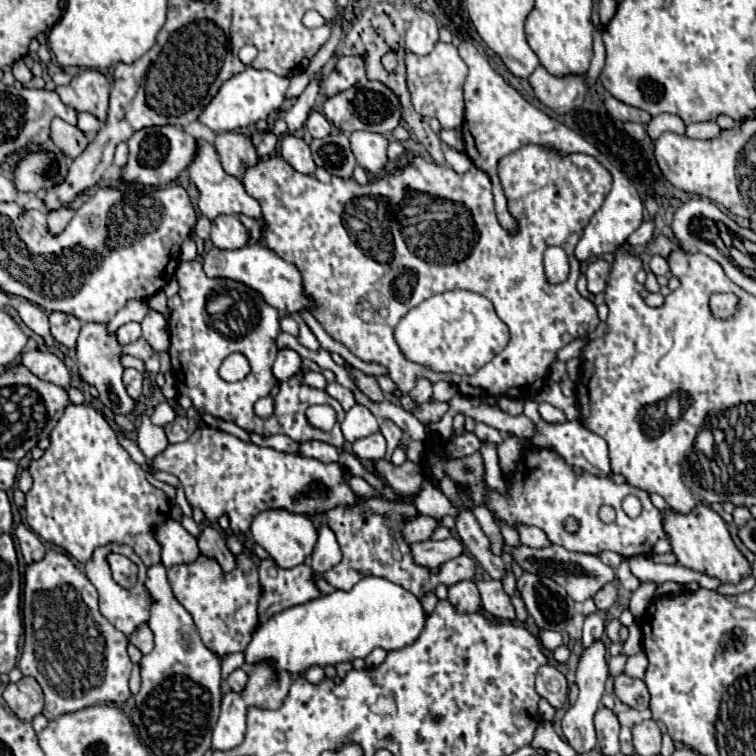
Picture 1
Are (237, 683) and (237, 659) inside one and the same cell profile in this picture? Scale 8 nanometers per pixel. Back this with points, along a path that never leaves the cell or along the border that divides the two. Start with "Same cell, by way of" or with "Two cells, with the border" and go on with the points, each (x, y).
Two cells, with the border (225, 679), (228, 678), (228, 675), (230, 675), (232, 671), (235, 671), (239, 668), (246, 668)

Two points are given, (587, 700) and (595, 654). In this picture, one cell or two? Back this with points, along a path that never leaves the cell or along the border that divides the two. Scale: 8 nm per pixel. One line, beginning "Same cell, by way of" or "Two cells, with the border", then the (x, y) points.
Same cell, by way of (594, 685)

